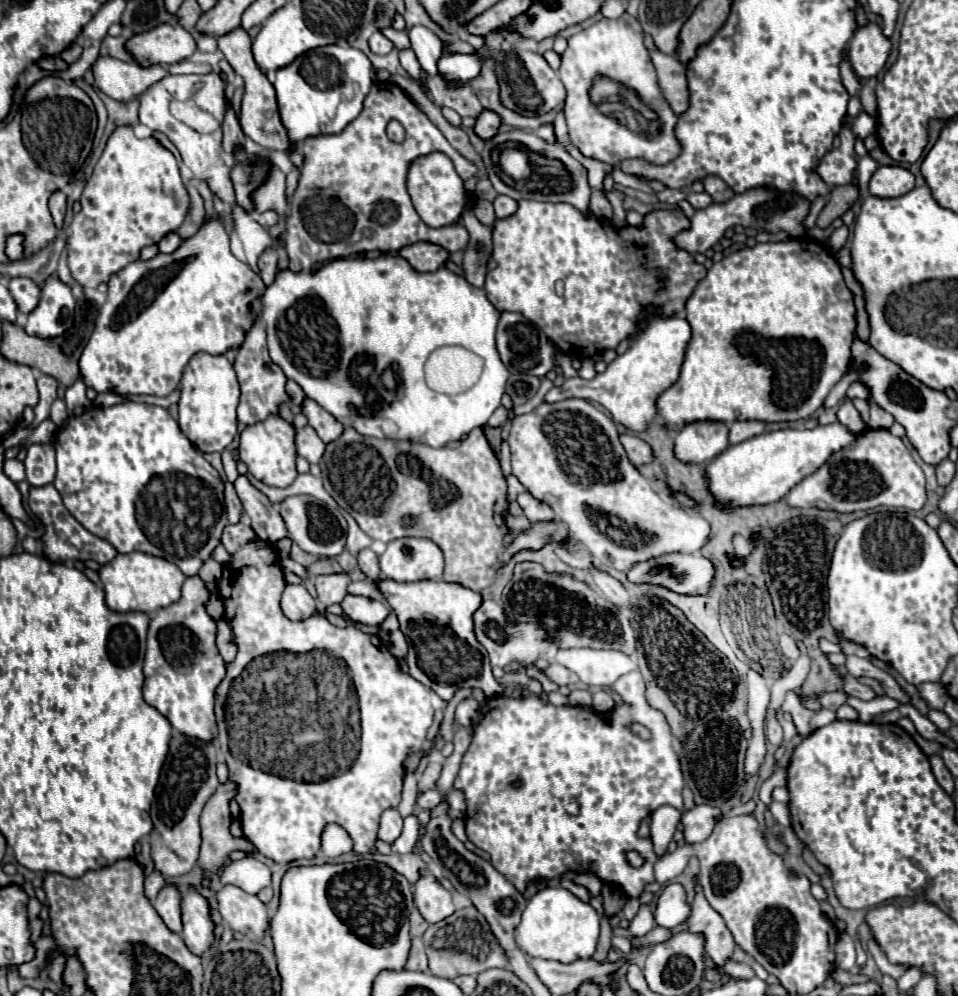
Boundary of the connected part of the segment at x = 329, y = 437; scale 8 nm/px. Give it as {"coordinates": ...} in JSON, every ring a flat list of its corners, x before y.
{"coordinates":[[306,399,302,405,302,413,308,417,308,423,314,427,314,431,318,433,318,437,324,443,332,443,334,439,338,439,344,431,344,425,340,421,336,421,328,411,324,411,316,401]]}

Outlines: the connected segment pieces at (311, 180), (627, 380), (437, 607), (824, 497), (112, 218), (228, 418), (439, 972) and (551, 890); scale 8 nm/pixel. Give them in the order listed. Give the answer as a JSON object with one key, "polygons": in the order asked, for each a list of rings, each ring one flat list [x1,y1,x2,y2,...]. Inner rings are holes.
{"polygons":[[[378,81,372,85,370,93,366,95,362,113,344,127,338,135,316,135,308,137,302,143,302,153,306,155,302,175,298,181,298,189,294,191,290,199,290,213,286,219,286,235,284,235,284,249,290,259,290,271,310,271,314,265,324,265,334,259,344,259,350,255,366,253,366,251,400,251,406,245,412,245,416,241,428,241,434,245,444,247,448,253,462,251,468,243,468,231,464,231,462,223,456,223,452,227,440,227,432,229,428,227,412,207,410,195,406,191,406,173,410,163,420,157,428,155,432,151,446,153,458,171,458,175,466,181,468,177,474,177,478,173,478,167,462,157,442,135,442,131,396,87,388,81],[398,119,406,131,406,137,402,143,394,143,386,135,386,125]],[[654,315,640,329,632,345,622,355,618,355,612,363,608,363,604,373,598,373,592,381,580,377,566,379,562,387,552,387,548,391,544,401,556,403,570,397,590,399,600,403,604,409,608,409,616,423,622,423,632,431,644,431,648,421,656,417,656,407,654,407,656,397,668,387,672,387,680,377,680,367,684,363,690,337,692,337,692,327,684,317]],[[376,579,380,593,386,597,390,609,400,621,400,631,410,643,408,673,424,687,432,689,444,701,450,701,458,689,482,689,488,697,500,695,504,687,492,675,488,651,476,639,474,613,482,605,482,595,458,583,446,581,416,581,396,583,390,579]],[[866,429,850,447,832,453,822,467,792,487,784,501,788,507,816,507,836,513,870,511,876,507,918,511,926,503,926,479,900,437,894,437,886,429]],[[120,125,110,135,102,157,98,159,92,177,88,179,82,197,82,211,74,215,68,229,68,267,72,277,84,287,98,287,100,283,108,283,110,275,124,269,128,263,138,261,140,251,148,245,158,243,166,233,176,231,186,217,188,211,188,191,182,183,180,169,176,157,152,135,146,139,138,139,134,135,134,127]],[[194,355,184,369,178,401,180,431,200,453,222,453,238,437,236,407,240,401,240,385,232,363,224,355]],[[474,907,454,911,448,919,430,925,422,939,426,945,430,971,432,975,442,979,456,979,460,975,480,975,482,971,494,965,494,959,496,959,496,967,504,967,508,963,486,919,480,913,476,913]],[[548,887,538,891,526,905,522,913,520,925,514,929,516,935,516,945,528,955,528,957,538,957,538,959,552,959,560,963,574,963,576,959,588,959,594,955,596,941,600,933,600,917,594,911,590,903,582,903,578,897,574,897,568,889,564,887]]]}

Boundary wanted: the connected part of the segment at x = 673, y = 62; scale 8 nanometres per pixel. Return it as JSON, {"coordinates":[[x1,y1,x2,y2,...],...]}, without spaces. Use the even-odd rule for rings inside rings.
{"coordinates":[[658,49,650,51,650,59,654,63,658,85,662,89,664,99,670,103,676,115,684,113,688,107,688,87,686,87,686,67,680,67,680,61,672,55,664,55]]}

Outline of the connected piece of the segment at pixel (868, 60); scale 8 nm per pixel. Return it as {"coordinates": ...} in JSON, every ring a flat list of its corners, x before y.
{"coordinates":[[868,13,868,23,858,27,848,49,852,69,860,79,878,75,878,71,882,71,886,65,890,49,892,43,882,33,882,25,878,25,874,17]]}

